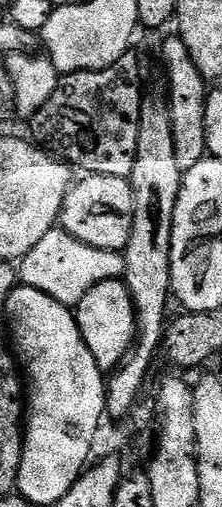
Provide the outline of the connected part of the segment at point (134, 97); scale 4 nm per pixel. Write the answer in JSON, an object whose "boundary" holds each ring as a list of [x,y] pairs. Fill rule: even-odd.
{"boundary":[[[127,50],[116,63],[109,65],[100,71],[75,71],[71,75],[63,75],[60,78],[56,91],[45,105],[29,119],[31,125],[30,138],[34,140],[43,150],[51,152],[52,155],[60,158],[65,163],[71,164],[72,168],[83,170],[87,175],[108,175],[109,177],[121,177],[122,179],[130,180],[133,173],[133,161],[137,161],[137,133],[139,132],[139,118],[141,117],[141,109],[143,108],[144,88],[139,88],[139,59],[134,55],[134,50]]]}

